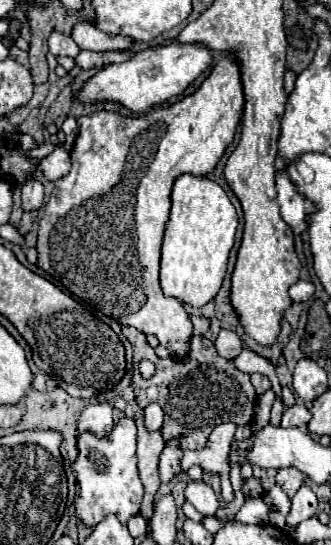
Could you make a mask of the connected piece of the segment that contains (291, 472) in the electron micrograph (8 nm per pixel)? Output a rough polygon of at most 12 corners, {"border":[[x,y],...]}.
{"border":[[294,467],[280,469],[276,483],[288,497],[300,489],[306,479]]}

